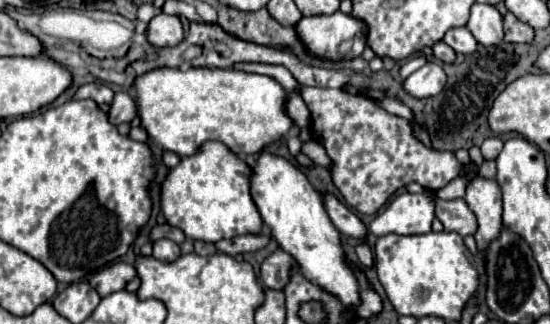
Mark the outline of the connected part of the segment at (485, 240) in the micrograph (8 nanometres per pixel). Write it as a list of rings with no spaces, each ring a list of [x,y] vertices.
[[[476,175],[468,181],[464,201],[478,217],[478,231],[474,237],[478,243],[478,263],[482,267],[486,245],[496,239],[502,229],[502,193],[494,179]]]

